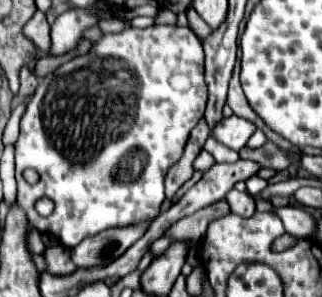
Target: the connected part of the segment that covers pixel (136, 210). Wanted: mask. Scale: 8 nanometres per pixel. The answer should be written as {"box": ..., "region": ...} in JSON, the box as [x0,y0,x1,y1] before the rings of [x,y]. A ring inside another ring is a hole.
{"box":[16,26,208,248],"region":[[[128,26],[124,32],[118,34],[106,34],[102,36],[88,54],[78,56],[66,64],[62,64],[60,68],[56,68],[54,72],[50,72],[48,76],[42,78],[42,82],[38,84],[36,92],[28,98],[26,104],[26,112],[22,116],[20,122],[20,138],[18,138],[18,146],[16,148],[16,180],[18,180],[18,206],[26,212],[28,222],[38,228],[40,232],[52,234],[60,244],[64,244],[66,248],[74,248],[78,242],[82,242],[86,236],[94,236],[106,228],[124,228],[130,224],[142,224],[142,222],[152,222],[158,214],[160,214],[160,206],[166,198],[164,194],[164,176],[166,172],[182,158],[184,146],[190,138],[190,132],[194,128],[194,124],[198,124],[198,120],[204,116],[204,106],[208,100],[208,88],[204,82],[204,52],[202,52],[202,42],[198,40],[198,36],[194,36],[194,32],[190,32],[190,28],[180,28],[180,26],[150,26],[150,28],[132,28]],[[24,168],[34,168],[40,174],[40,182],[30,186],[24,178],[22,178],[22,170]],[[38,198],[50,198],[54,200],[54,212],[48,218],[42,218],[36,214],[34,210],[34,202]]]}

